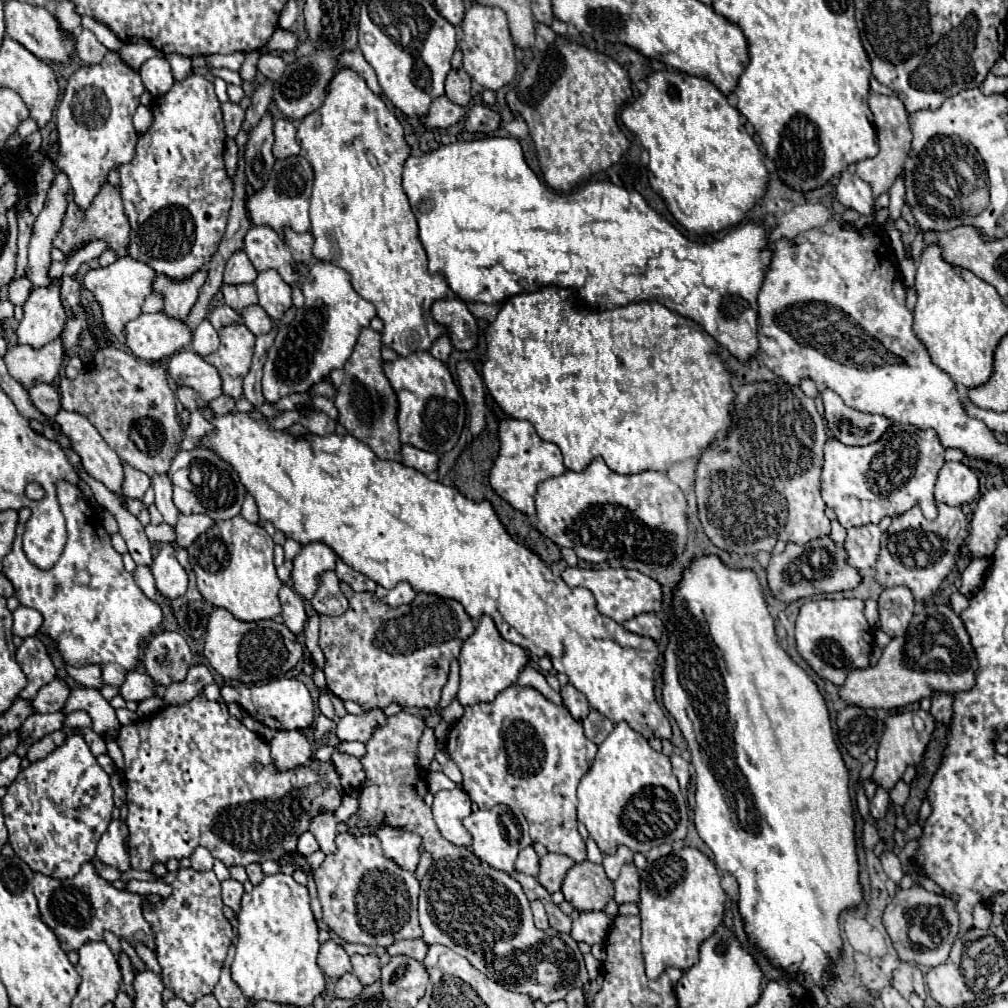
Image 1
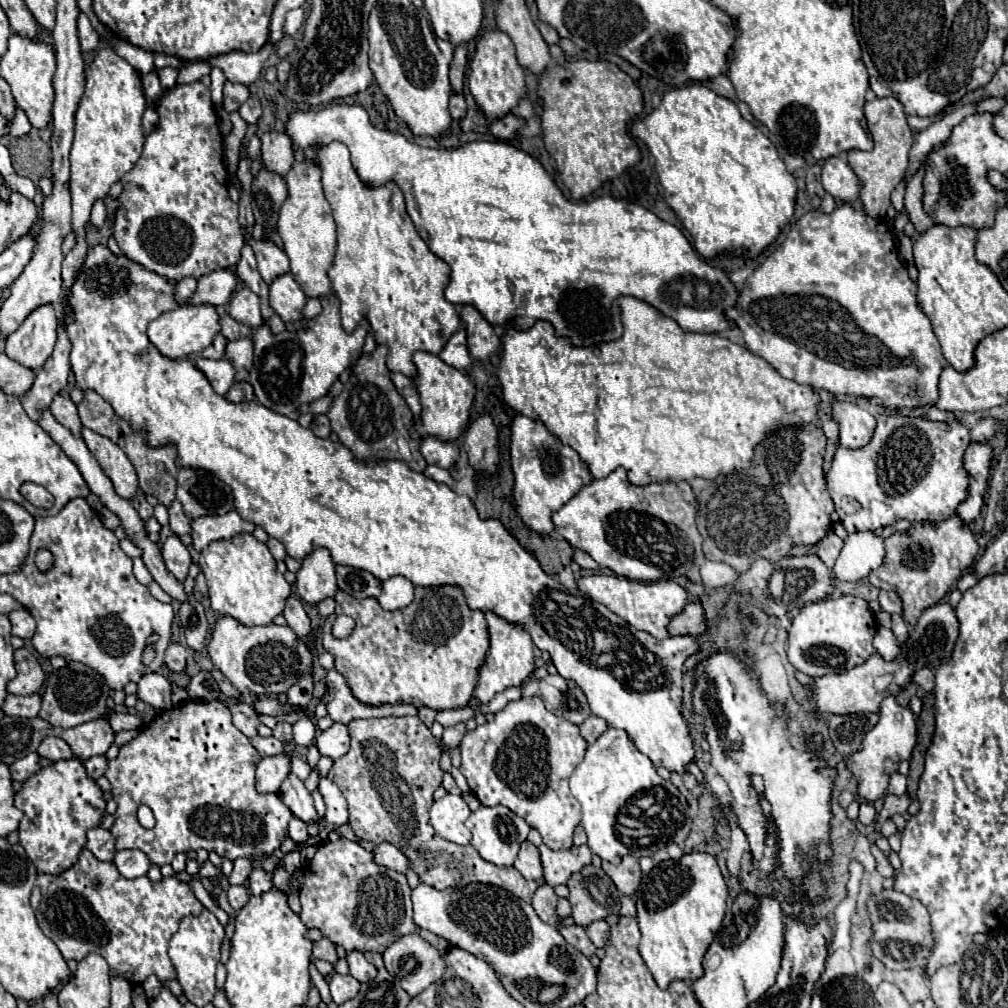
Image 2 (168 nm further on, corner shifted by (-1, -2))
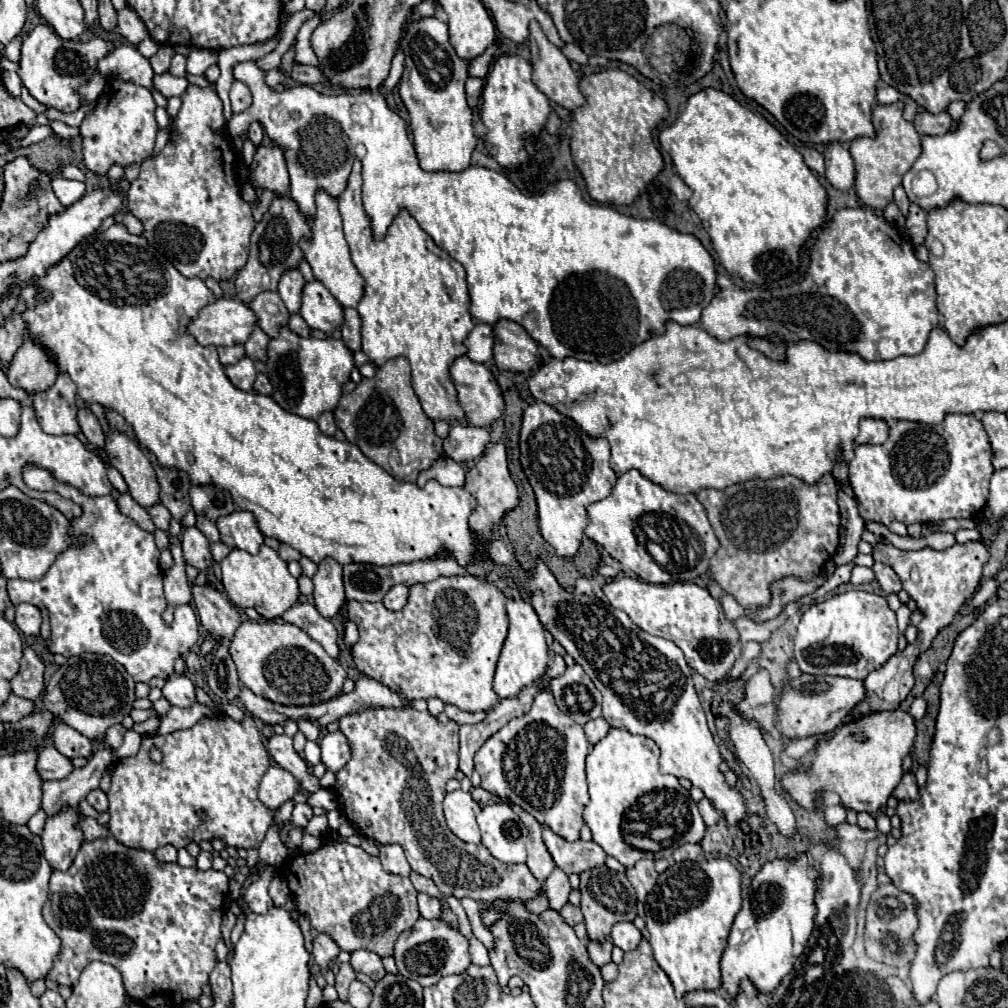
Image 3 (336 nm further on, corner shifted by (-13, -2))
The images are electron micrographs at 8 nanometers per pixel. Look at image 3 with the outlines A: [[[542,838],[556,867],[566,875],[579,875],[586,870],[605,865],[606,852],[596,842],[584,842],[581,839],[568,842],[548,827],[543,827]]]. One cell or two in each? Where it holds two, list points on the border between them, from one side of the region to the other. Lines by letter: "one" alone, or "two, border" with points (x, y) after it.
A: one

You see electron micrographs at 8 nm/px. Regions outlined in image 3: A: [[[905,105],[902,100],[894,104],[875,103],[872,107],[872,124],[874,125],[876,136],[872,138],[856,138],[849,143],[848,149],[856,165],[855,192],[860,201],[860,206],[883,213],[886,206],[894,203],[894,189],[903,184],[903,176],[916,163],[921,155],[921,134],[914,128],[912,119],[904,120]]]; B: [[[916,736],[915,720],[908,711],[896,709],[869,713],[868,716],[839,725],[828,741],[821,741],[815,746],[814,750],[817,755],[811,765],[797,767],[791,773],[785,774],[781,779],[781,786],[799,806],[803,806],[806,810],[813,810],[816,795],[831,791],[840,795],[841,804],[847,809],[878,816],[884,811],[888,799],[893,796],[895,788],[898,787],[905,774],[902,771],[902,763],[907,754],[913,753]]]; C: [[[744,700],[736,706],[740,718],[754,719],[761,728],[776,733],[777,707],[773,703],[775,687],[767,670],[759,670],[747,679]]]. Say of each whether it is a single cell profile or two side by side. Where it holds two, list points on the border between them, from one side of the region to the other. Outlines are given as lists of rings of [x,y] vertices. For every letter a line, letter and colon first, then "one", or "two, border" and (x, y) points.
A: one
B: one
C: one

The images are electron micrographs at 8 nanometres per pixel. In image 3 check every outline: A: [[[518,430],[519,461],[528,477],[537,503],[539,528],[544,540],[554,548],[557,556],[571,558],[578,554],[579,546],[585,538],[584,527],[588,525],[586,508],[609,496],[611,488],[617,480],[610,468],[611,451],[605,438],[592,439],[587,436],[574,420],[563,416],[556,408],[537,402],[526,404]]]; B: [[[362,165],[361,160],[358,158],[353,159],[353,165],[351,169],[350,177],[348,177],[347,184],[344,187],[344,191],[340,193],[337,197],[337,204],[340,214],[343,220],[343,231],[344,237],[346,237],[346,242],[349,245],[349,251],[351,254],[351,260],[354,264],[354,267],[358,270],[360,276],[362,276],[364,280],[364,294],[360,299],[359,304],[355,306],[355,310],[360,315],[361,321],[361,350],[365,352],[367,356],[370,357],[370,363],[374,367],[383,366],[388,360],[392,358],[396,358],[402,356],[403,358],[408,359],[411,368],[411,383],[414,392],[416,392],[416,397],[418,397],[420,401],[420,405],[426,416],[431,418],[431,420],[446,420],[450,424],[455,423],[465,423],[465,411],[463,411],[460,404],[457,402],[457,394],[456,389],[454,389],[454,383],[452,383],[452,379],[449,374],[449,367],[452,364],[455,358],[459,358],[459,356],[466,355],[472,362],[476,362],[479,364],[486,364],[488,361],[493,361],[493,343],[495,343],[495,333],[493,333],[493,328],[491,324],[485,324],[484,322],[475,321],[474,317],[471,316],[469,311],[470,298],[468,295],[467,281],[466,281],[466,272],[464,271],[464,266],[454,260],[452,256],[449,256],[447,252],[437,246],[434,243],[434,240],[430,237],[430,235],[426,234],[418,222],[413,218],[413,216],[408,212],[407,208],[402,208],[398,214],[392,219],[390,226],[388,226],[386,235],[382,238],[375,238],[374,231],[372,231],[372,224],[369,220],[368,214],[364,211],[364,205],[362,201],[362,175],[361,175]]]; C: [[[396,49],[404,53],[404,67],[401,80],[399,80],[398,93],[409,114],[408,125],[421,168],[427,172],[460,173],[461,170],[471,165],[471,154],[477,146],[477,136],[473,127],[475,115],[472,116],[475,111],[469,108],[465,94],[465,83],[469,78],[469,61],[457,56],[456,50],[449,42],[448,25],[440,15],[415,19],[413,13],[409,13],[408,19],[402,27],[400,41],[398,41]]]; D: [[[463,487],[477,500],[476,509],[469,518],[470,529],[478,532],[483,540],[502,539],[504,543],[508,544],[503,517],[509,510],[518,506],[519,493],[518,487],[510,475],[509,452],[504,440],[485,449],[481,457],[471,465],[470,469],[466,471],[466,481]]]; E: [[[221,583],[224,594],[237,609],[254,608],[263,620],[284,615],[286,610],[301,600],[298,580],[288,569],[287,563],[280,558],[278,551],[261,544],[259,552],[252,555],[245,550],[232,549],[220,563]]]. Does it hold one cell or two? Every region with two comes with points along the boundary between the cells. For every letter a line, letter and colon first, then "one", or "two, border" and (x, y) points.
A: one
B: two, border (476, 322), (462, 342), (466, 348), (466, 354)
C: one
D: one
E: one

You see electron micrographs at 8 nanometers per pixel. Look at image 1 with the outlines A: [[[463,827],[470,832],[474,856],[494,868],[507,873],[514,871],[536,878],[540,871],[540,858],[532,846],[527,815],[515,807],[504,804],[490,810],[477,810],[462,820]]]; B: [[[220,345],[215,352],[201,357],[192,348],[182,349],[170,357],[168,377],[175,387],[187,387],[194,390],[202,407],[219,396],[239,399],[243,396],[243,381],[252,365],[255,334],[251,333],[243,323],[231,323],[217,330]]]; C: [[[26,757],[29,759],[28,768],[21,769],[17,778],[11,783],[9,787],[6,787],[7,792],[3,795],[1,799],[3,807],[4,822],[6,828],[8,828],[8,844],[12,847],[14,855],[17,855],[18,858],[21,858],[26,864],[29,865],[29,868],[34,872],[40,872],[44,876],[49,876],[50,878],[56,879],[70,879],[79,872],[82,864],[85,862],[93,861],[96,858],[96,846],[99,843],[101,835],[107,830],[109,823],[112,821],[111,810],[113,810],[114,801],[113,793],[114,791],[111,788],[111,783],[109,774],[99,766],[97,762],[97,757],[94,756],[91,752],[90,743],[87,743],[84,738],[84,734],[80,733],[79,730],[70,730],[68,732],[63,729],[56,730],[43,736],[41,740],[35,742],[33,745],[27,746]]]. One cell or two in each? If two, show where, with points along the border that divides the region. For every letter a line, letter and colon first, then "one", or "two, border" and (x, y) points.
A: two, border (531, 845), (527, 845), (516, 856), (513, 864), (515, 870)
B: two, border (203, 358), (218, 373), (221, 380), (222, 394)
C: two, border (67, 732), (62, 742), (56, 748), (45, 757), (31, 762)

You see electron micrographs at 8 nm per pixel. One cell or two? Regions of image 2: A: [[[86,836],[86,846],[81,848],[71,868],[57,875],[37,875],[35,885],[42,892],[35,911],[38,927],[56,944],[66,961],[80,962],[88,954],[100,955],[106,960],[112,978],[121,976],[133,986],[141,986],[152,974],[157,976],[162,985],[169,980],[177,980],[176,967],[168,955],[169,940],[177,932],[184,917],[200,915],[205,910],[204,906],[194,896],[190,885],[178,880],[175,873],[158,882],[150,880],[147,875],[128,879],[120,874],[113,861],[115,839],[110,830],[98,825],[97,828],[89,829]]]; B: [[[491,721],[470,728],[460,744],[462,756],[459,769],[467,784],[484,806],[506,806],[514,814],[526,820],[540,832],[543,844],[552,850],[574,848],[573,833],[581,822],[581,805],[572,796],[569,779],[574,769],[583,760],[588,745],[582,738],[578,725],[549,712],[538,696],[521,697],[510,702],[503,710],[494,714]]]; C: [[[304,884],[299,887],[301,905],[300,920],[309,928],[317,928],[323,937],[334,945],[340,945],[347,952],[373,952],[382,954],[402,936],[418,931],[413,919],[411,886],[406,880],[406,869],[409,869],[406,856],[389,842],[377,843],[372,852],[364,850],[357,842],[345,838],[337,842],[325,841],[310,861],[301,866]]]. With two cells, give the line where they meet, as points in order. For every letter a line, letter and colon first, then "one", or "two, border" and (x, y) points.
A: two, border (85, 846), (99, 859), (112, 861)
B: one
C: two, border (371, 852), (372, 860), (375, 863), (404, 873)

